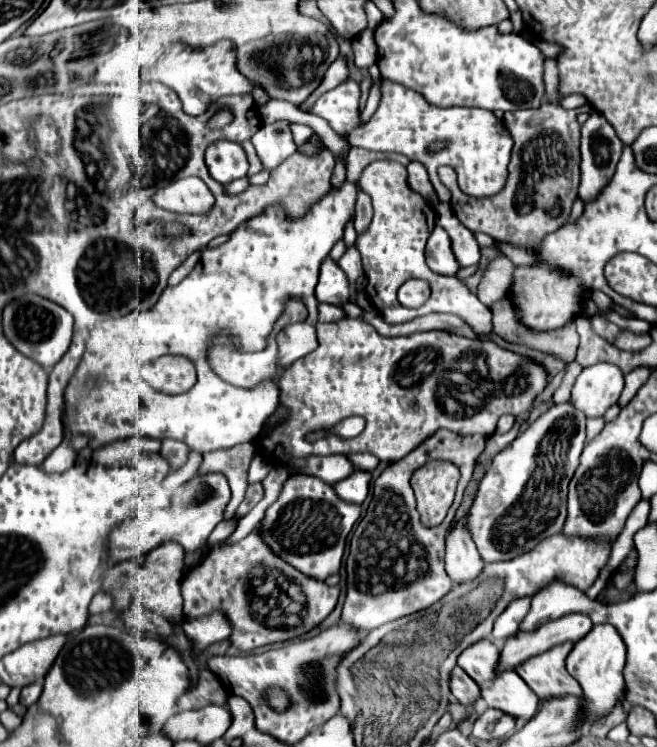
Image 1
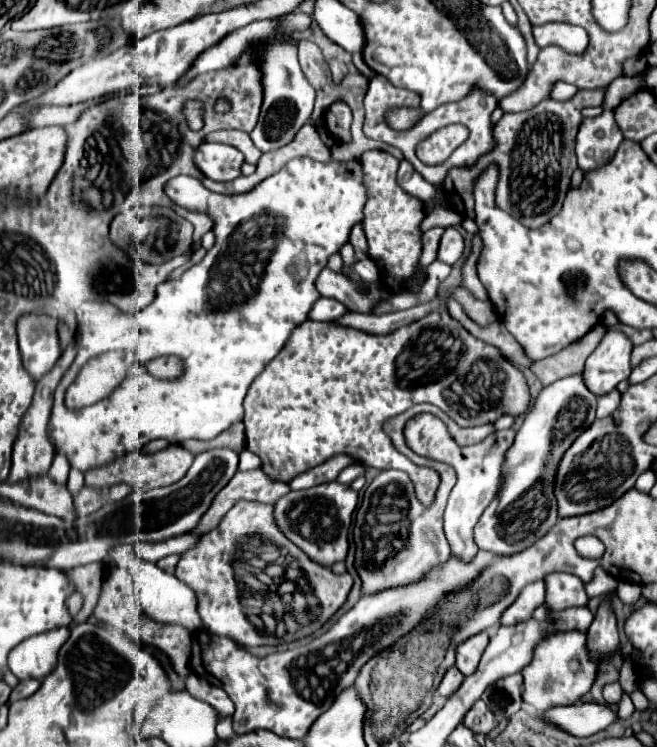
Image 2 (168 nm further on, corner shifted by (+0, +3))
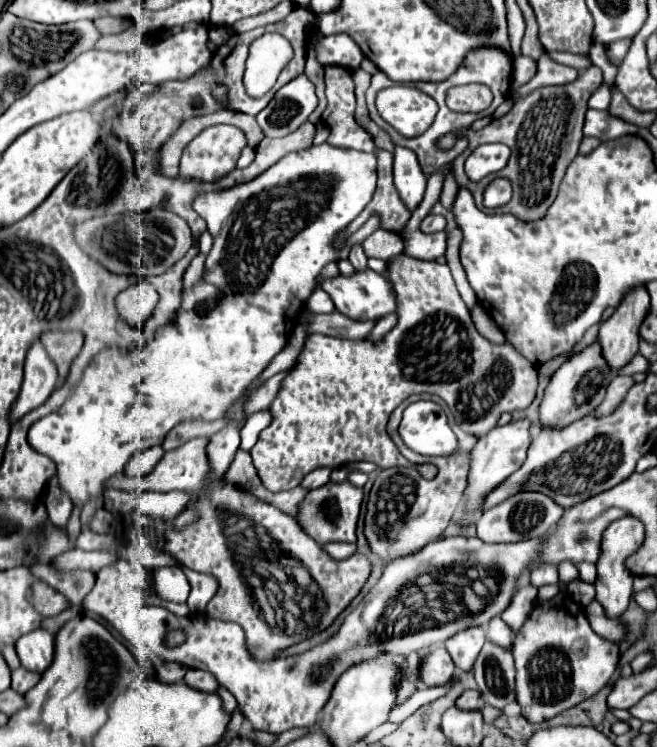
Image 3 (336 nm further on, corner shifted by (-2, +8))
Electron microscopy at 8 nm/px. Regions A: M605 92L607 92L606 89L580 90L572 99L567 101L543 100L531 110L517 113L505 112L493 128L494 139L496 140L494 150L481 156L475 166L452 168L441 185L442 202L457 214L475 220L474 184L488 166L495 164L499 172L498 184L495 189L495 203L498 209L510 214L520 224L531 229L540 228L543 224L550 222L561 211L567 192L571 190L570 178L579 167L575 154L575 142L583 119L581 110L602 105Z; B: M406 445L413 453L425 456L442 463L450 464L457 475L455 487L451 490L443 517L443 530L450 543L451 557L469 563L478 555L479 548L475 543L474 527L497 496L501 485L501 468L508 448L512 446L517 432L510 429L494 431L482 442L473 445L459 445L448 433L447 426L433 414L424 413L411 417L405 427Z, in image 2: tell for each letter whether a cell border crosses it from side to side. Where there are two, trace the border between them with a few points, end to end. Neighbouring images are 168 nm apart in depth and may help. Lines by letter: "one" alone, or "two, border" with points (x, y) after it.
A: one
B: one

